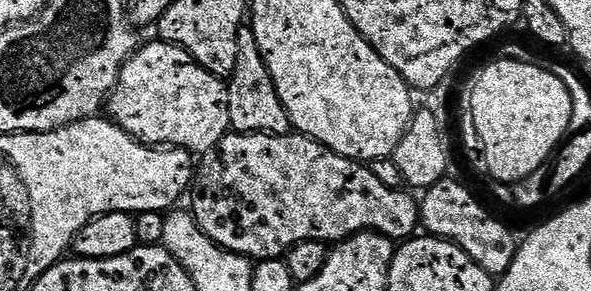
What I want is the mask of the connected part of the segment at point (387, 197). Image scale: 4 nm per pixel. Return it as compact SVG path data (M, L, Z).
M229 133L214 149L203 152L190 195L190 210L202 233L209 235L217 247L263 261L287 256L289 249L302 241L335 245L363 231L375 231L393 241L407 241L417 234L422 223L417 196L407 193L412 194L388 188L374 177L368 165L342 157L307 135Z

